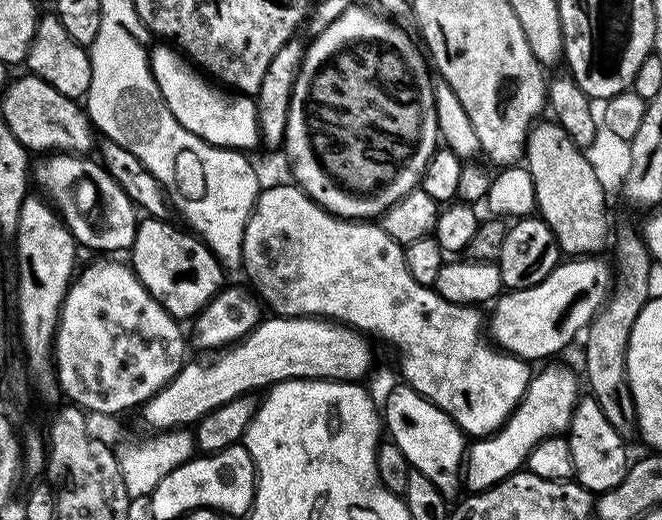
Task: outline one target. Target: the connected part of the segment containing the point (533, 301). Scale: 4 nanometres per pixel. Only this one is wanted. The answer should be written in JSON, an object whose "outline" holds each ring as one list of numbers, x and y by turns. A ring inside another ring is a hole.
{"outline":[[568,258,557,264,540,284,508,290,495,301,496,313,490,316,490,336,503,351,535,362,560,352,601,311,610,284,596,273,595,259]]}

